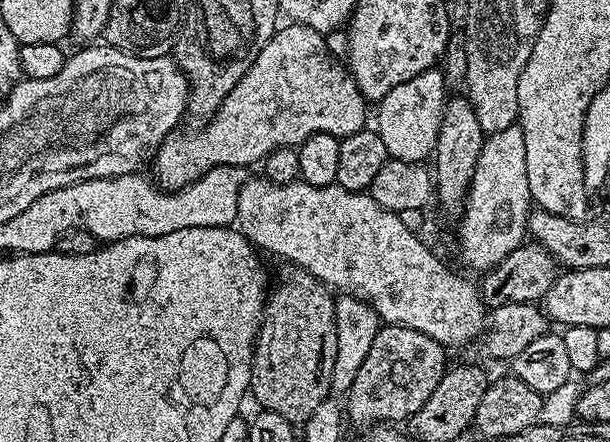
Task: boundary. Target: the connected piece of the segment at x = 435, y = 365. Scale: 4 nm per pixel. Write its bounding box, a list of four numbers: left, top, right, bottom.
[345,326,447,425]

